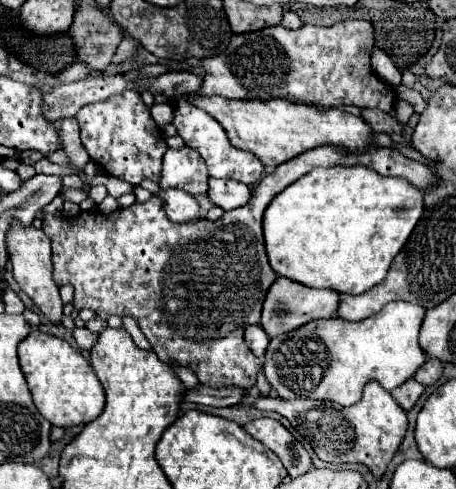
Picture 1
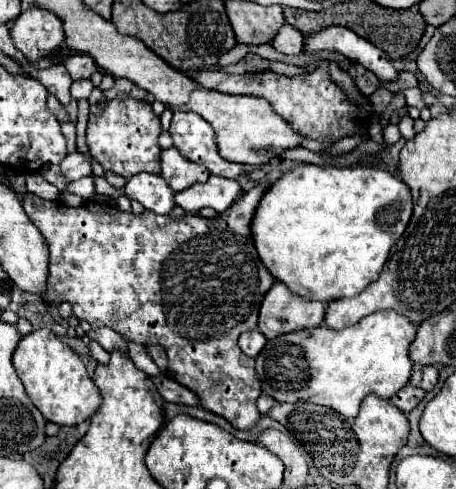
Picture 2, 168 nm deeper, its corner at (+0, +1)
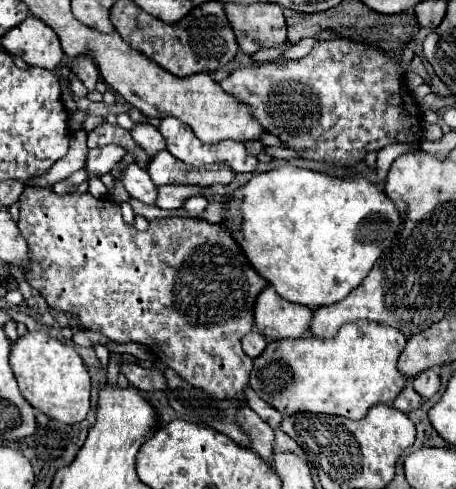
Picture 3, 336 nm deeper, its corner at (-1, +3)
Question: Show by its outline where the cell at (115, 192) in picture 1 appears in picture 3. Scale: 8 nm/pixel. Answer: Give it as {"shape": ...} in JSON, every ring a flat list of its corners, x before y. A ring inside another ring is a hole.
{"shape":[[130,164,128,168,124,168,124,174,122,174,122,184,126,188,126,192,132,196,132,198,138,198,140,202,148,204,148,206,154,206,156,204,156,184,150,180,150,174,146,168,138,168,136,164]]}

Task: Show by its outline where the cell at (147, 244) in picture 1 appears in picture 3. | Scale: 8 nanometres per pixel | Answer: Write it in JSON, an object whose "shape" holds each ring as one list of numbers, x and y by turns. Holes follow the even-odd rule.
{"shape":[[26,186,24,192,20,194,20,218,18,218,18,228,22,232,22,236,28,242,28,250,30,250,30,266,26,266,26,280,32,288,36,288,44,300,48,302,50,308,60,310,60,312,70,312,76,314,80,318,80,322,94,332,104,334,106,338,110,338,112,342,118,344,128,344,128,342,138,342,142,346,146,346,160,362,164,362,166,366,170,366,182,380,186,380,188,384,208,392,212,398,218,400,236,400,236,424,240,424,242,432,250,438,250,446,256,454,260,454,264,460,268,460,272,464,272,446,274,446,274,432,272,428,248,406,248,400,244,398,244,390,248,386,248,376,252,370,252,358,244,354,244,350,240,348,240,340,244,334,248,334,254,328,254,304,256,304,256,296,268,286,268,282,252,268,252,264,248,262,244,250,240,248,240,244,232,238,232,232,228,232,228,228,224,226,216,226,210,224,206,220,198,220,198,218,160,218,160,220,152,220,148,230,140,232,134,226,126,224,120,212,120,206,110,202,108,198,94,198,92,194,66,194,66,196,58,196,52,188,38,188,38,186],[178,234,180,236,180,244,174,244,172,236]]}

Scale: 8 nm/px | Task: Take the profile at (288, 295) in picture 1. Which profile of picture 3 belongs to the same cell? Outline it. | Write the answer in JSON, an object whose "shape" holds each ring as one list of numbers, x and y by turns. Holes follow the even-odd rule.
{"shape":[[274,286,264,288,256,300,254,318,256,330,266,336,268,342,280,338,302,338,308,334,314,310,308,306,292,304,274,290]]}

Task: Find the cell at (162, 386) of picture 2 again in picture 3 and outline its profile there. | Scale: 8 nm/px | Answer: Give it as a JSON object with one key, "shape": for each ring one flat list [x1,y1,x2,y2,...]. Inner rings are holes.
{"shape":[[122,364,122,374,128,378,128,382,144,392,154,392,154,390,166,390,168,384,166,384,166,378,164,378,164,372,162,370,156,370,156,368,144,368,144,366,138,366,138,364]]}

